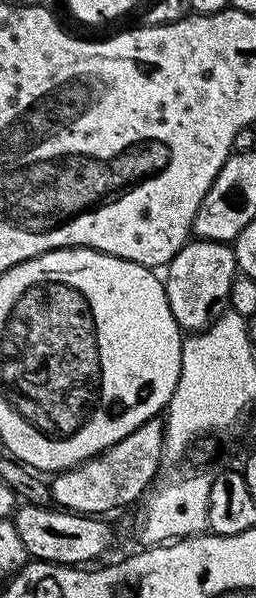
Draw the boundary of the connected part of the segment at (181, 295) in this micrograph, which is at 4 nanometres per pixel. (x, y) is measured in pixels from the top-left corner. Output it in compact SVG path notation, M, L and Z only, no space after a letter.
M201 240L187 241L186 245L180 248L180 252L176 252L176 256L164 270L168 308L172 308L172 316L176 320L179 330L183 332L207 330L228 309L232 280L237 273L239 273L239 268L234 259L234 252L227 243L203 242Z

